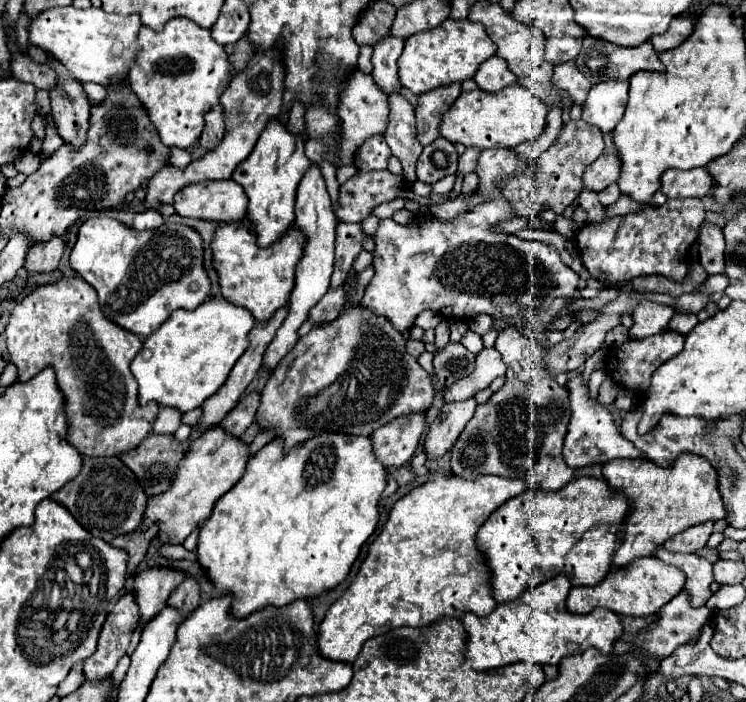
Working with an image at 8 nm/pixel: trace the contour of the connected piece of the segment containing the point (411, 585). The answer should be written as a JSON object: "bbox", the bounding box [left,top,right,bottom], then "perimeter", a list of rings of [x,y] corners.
{"bbox":[320,475,532,663],"perimeter":[[[438,475],[436,479],[414,487],[408,495],[398,499],[390,511],[382,533],[370,545],[370,557],[364,559],[352,585],[328,609],[324,621],[320,623],[320,655],[334,661],[354,663],[364,641],[374,635],[386,633],[388,629],[402,625],[424,627],[444,615],[460,619],[458,615],[464,611],[472,611],[480,617],[490,615],[490,611],[496,607],[496,601],[488,583],[490,569],[486,567],[486,557],[476,547],[476,533],[500,505],[530,487],[532,485],[526,479],[504,479],[490,475],[480,475],[476,479],[460,479],[458,475]]]}

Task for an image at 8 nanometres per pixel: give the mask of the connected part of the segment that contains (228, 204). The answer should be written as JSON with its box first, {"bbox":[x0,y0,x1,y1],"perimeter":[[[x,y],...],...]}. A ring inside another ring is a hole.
{"bbox":[174,179,248,223],"perimeter":[[[234,179],[224,181],[206,181],[206,183],[192,183],[192,187],[184,187],[178,191],[174,199],[176,213],[186,217],[200,217],[200,219],[212,219],[218,223],[232,223],[246,217],[246,205],[248,197],[244,195],[244,189],[236,185]]]}

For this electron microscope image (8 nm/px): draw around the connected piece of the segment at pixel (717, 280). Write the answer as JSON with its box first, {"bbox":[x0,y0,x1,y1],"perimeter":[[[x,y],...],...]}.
{"bbox":[698,275,728,297],"perimeter":[[[708,275],[708,279],[700,285],[700,289],[698,289],[698,293],[702,293],[702,295],[706,295],[706,297],[712,297],[714,293],[724,293],[724,289],[726,289],[726,285],[728,285],[728,279],[724,277],[724,275]]]}

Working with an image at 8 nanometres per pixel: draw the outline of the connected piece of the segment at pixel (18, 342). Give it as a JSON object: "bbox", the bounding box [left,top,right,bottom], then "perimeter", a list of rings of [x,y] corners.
{"bbox":[6,277,160,457],"perimeter":[[[70,277],[70,279],[60,279],[58,283],[40,285],[30,295],[26,295],[10,315],[10,321],[6,325],[6,337],[8,337],[10,361],[18,367],[20,381],[30,379],[32,375],[38,373],[38,369],[44,369],[48,365],[56,369],[58,387],[66,397],[66,413],[70,423],[68,441],[82,455],[90,455],[90,457],[120,455],[136,449],[140,441],[144,441],[150,435],[160,405],[138,403],[136,379],[130,371],[132,359],[142,349],[142,339],[138,335],[132,335],[130,331],[124,331],[122,327],[116,327],[116,323],[106,319],[98,307],[96,291],[88,287],[88,283],[84,283],[80,277]]]}

